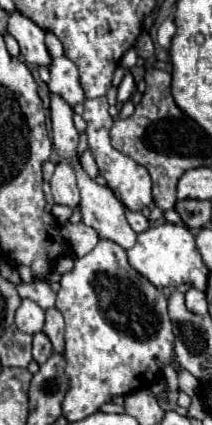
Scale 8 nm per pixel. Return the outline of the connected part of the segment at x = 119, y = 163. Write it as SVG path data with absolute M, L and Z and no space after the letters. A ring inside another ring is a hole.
M85 98L83 102L85 112L83 112L83 120L87 122L87 140L89 140L89 150L99 166L99 174L107 180L109 188L113 190L113 194L123 202L123 206L127 206L129 210L141 212L141 208L149 206L153 202L153 194L151 194L151 176L147 172L145 166L137 164L135 160L123 156L119 150L115 150L109 142L109 130L113 126L113 118L109 116L109 104L107 98Z

